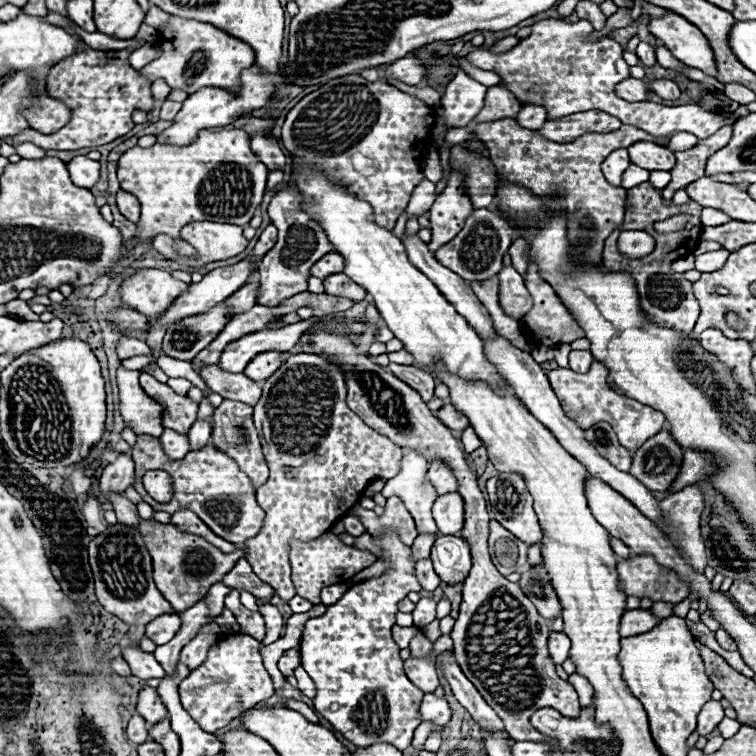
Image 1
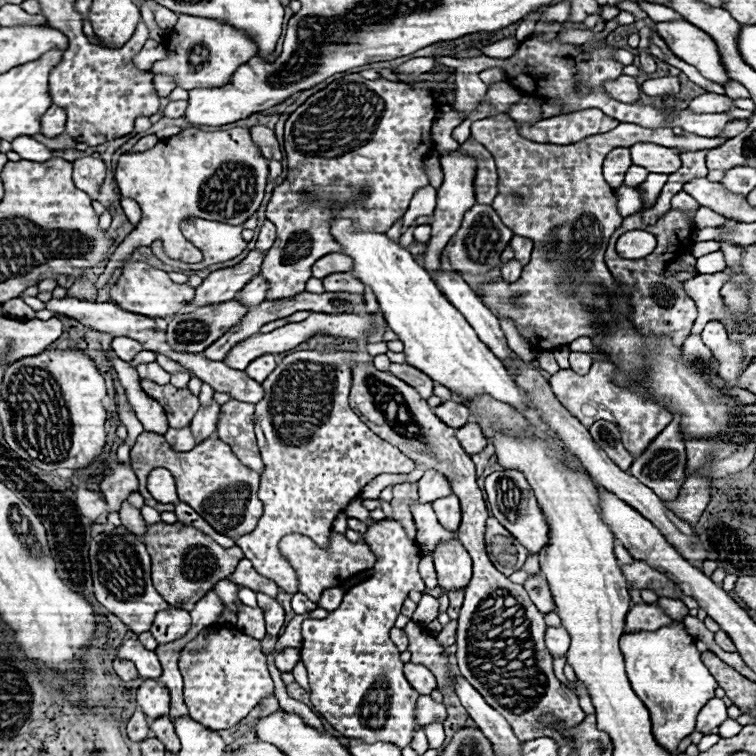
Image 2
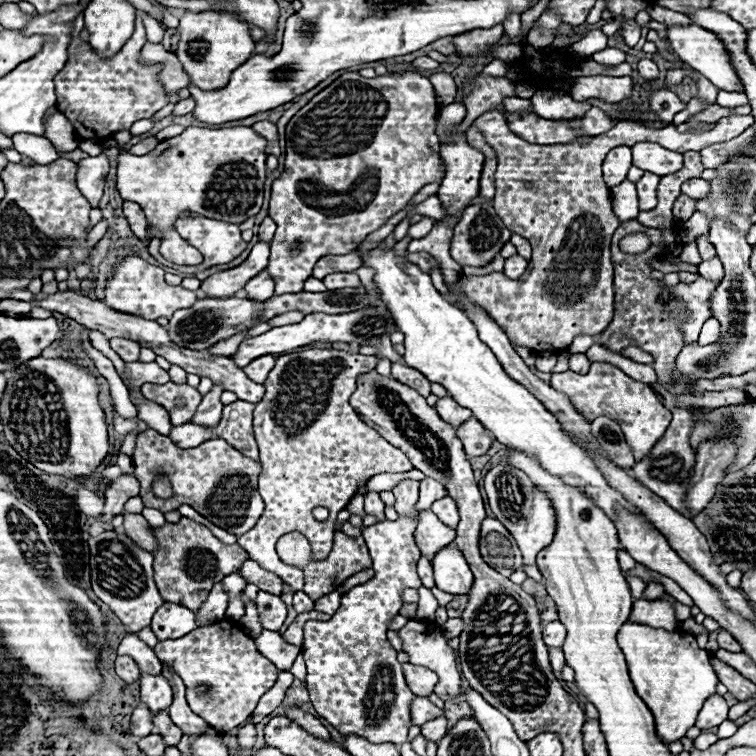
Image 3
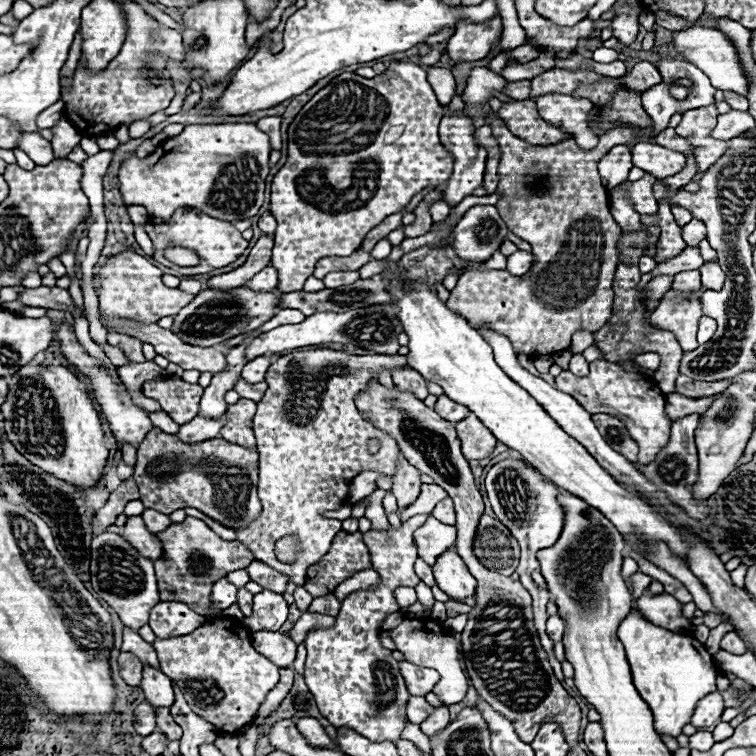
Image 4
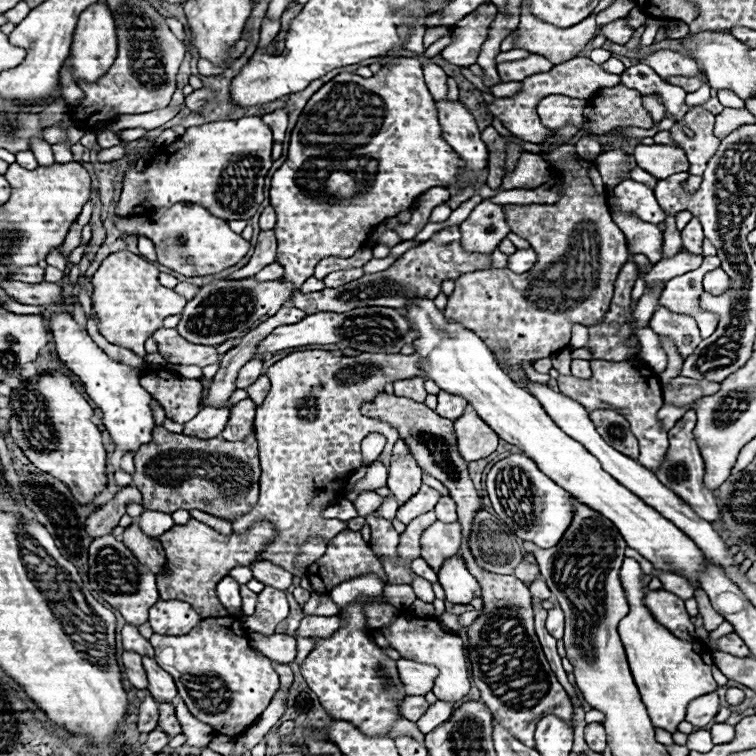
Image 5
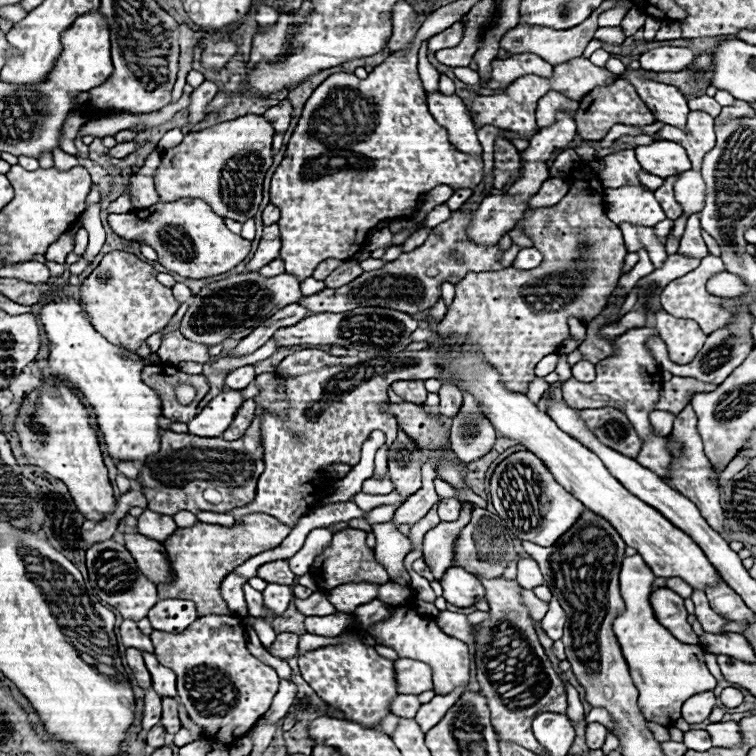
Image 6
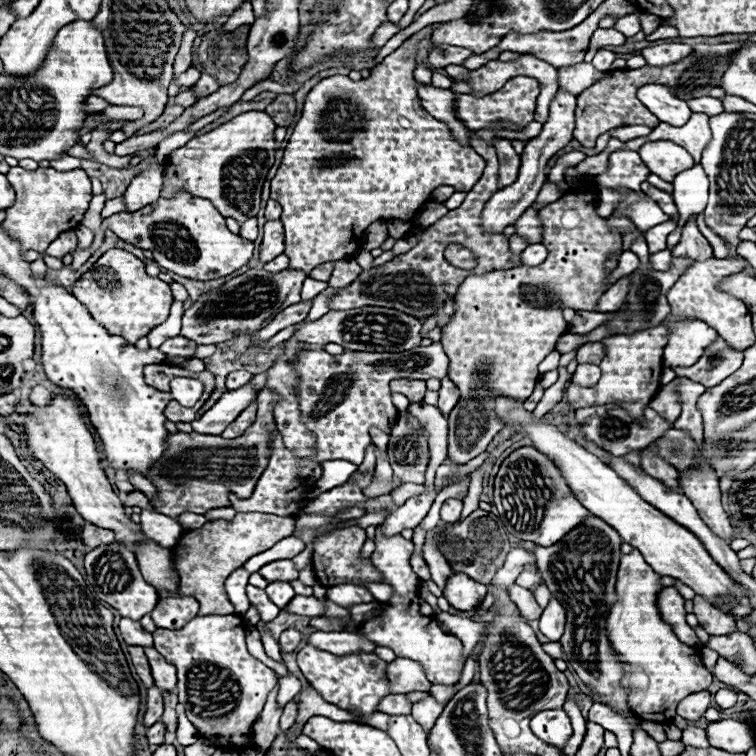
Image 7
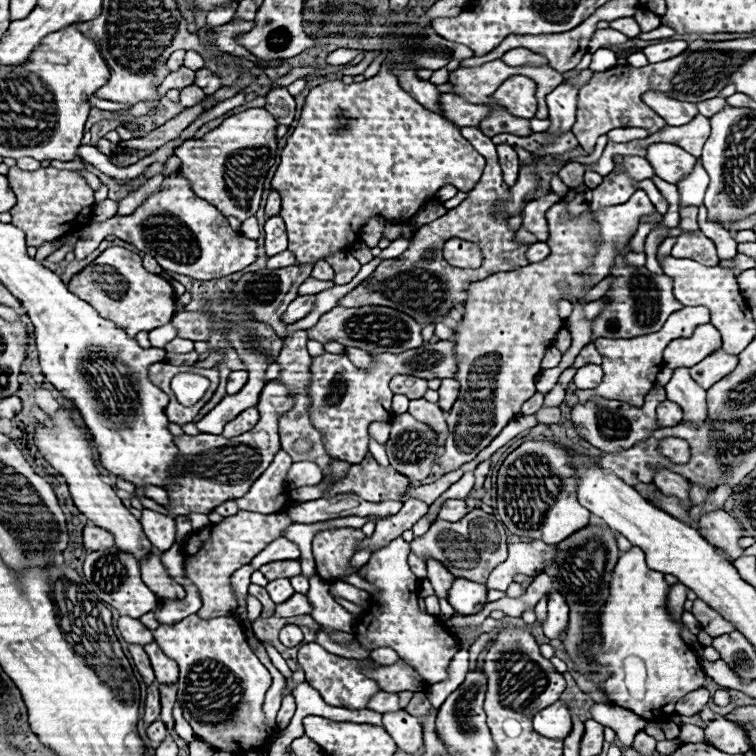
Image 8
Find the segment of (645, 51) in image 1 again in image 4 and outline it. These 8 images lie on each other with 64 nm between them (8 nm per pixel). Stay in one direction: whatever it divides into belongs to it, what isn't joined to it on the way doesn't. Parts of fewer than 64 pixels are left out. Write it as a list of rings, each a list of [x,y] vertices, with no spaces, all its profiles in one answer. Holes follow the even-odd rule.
[[[638,62],[630,72],[626,72],[622,76],[624,84],[628,90],[638,90],[638,92],[646,92],[650,88],[654,88],[656,84],[662,82],[662,76],[658,74],[656,66],[650,62]]]

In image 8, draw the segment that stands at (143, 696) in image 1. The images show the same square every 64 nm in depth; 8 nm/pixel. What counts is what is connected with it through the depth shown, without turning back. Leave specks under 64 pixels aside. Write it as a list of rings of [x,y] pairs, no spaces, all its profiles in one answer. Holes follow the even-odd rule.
[[[150,642],[144,646],[146,654],[150,656],[150,662],[152,662],[152,668],[156,672],[156,680],[158,682],[176,682],[178,680],[178,664],[168,658],[156,642]]]

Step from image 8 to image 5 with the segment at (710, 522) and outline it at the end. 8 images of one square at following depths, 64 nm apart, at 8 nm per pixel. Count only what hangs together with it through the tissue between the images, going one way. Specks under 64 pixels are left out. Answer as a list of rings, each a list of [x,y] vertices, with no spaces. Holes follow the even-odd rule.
[[[688,410],[676,422],[676,426],[668,432],[668,436],[670,436],[668,454],[666,454],[660,470],[656,470],[654,474],[660,478],[660,482],[664,482],[664,486],[668,486],[670,490],[676,490],[676,494],[680,494],[680,498],[684,498],[696,510],[696,514],[700,514],[700,518],[704,518],[708,522],[718,522],[720,520],[720,508],[716,504],[714,492],[704,486],[704,460],[702,460],[700,448],[696,444],[696,438],[692,434],[694,424],[696,424],[696,412],[694,410]]]

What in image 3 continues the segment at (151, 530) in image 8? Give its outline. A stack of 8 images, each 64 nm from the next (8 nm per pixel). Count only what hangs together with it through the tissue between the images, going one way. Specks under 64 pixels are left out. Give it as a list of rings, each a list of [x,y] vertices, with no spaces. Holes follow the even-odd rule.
[[[144,508],[144,510],[142,510],[142,516],[148,520],[148,524],[150,524],[152,528],[160,528],[160,526],[166,524],[164,514],[162,514],[162,512],[156,512],[154,508]]]

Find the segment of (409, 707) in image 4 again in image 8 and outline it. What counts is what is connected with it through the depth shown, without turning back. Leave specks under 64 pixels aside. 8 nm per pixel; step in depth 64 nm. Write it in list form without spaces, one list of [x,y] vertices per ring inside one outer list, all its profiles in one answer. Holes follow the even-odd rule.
[[[380,690],[380,692],[376,692],[376,694],[368,700],[366,708],[374,710],[374,712],[380,712],[380,714],[382,714],[384,710],[400,710],[400,708],[398,708],[398,696]]]

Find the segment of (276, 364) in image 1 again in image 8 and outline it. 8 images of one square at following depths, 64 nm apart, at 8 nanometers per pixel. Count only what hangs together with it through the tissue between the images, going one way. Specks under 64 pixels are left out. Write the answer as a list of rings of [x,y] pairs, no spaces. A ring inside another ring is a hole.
[[[236,370],[230,374],[228,378],[228,394],[236,394],[238,390],[244,388],[244,384],[248,382],[248,372],[246,370]]]

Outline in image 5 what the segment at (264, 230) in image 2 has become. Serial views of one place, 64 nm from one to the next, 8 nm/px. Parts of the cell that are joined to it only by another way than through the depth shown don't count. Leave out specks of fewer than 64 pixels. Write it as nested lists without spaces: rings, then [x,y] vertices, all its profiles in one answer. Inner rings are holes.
[[[268,206],[260,216],[260,228],[270,230],[270,228],[274,228],[274,224],[276,224],[276,212],[272,206]]]

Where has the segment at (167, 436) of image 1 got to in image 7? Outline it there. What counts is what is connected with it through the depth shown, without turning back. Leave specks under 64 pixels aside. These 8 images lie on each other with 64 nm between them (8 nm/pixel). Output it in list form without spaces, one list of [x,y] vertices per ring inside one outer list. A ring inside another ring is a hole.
[[[248,382],[240,390],[224,392],[220,396],[220,400],[204,416],[200,416],[198,420],[192,422],[194,432],[222,434],[224,428],[228,426],[228,422],[232,422],[232,418],[236,418],[236,414],[240,414],[240,410],[244,410],[252,402],[256,402],[256,390],[254,390],[252,382]]]

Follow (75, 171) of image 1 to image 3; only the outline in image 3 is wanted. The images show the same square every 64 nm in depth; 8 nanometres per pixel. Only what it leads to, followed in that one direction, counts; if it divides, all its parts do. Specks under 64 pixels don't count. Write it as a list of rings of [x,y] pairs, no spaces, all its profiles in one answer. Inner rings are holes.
[[[106,154],[88,156],[78,162],[78,188],[88,198],[92,208],[98,208],[104,192],[104,178],[108,174]]]

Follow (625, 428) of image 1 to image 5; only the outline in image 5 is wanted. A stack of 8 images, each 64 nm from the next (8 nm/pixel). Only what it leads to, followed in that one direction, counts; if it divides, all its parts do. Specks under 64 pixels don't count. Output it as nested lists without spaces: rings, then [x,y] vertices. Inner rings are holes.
[[[634,354],[632,358],[626,358],[622,362],[592,360],[590,362],[590,366],[592,366],[590,380],[560,376],[558,386],[564,396],[572,398],[586,410],[616,410],[616,412],[620,412],[630,422],[632,432],[640,442],[638,462],[642,466],[648,466],[650,470],[658,470],[668,452],[668,434],[660,428],[660,422],[656,418],[656,412],[662,408],[662,384],[660,384],[660,376],[654,376],[654,372],[638,356],[640,354]]]

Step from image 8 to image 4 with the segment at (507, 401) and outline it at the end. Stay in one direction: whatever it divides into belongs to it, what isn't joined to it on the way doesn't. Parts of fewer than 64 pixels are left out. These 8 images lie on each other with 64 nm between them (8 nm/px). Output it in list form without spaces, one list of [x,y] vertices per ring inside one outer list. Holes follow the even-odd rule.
[[[494,114],[486,118],[486,124],[492,126],[492,134],[500,144],[502,158],[498,166],[498,190],[504,192],[504,198],[496,204],[500,210],[500,216],[504,218],[510,232],[520,236],[522,240],[530,240],[532,252],[534,252],[534,264],[532,270],[524,276],[512,276],[508,272],[498,270],[468,270],[460,274],[456,288],[450,292],[450,298],[446,306],[454,312],[466,318],[466,322],[472,328],[492,328],[500,336],[506,336],[516,354],[528,354],[528,356],[544,356],[552,352],[566,350],[570,346],[570,338],[578,328],[584,328],[588,332],[600,330],[612,314],[612,280],[616,266],[620,262],[618,252],[618,240],[622,236],[620,226],[614,222],[610,208],[608,208],[608,192],[600,180],[598,174],[598,162],[612,146],[618,144],[632,144],[642,134],[628,126],[616,126],[600,136],[600,142],[594,150],[580,150],[578,144],[570,138],[556,146],[528,146],[528,142],[516,138],[504,122]],[[526,172],[540,172],[538,180],[532,180],[524,184]],[[468,414],[464,420],[460,420],[456,430],[462,442],[462,452],[468,460],[482,460],[494,452],[496,436],[490,430],[482,430],[482,422],[474,414]]]

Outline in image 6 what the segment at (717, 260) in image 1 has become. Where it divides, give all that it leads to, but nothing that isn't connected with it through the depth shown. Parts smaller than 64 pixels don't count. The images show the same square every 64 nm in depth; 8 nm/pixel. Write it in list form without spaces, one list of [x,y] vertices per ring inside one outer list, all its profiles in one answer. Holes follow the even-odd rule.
[[[724,272],[724,274],[708,280],[708,292],[720,294],[724,298],[740,298],[744,292],[748,292],[748,286],[742,282],[740,276]]]

